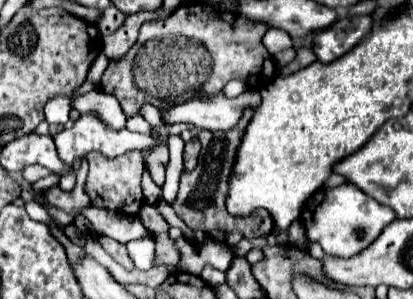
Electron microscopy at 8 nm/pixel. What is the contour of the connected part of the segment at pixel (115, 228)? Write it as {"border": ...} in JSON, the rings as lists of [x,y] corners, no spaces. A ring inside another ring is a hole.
{"border":[[[89,206],[85,210],[85,216],[91,220],[97,234],[115,238],[117,242],[127,244],[127,242],[137,240],[137,238],[151,238],[155,241],[155,236],[143,228],[143,224],[137,216],[123,216],[117,212],[97,210],[93,206]]]}

